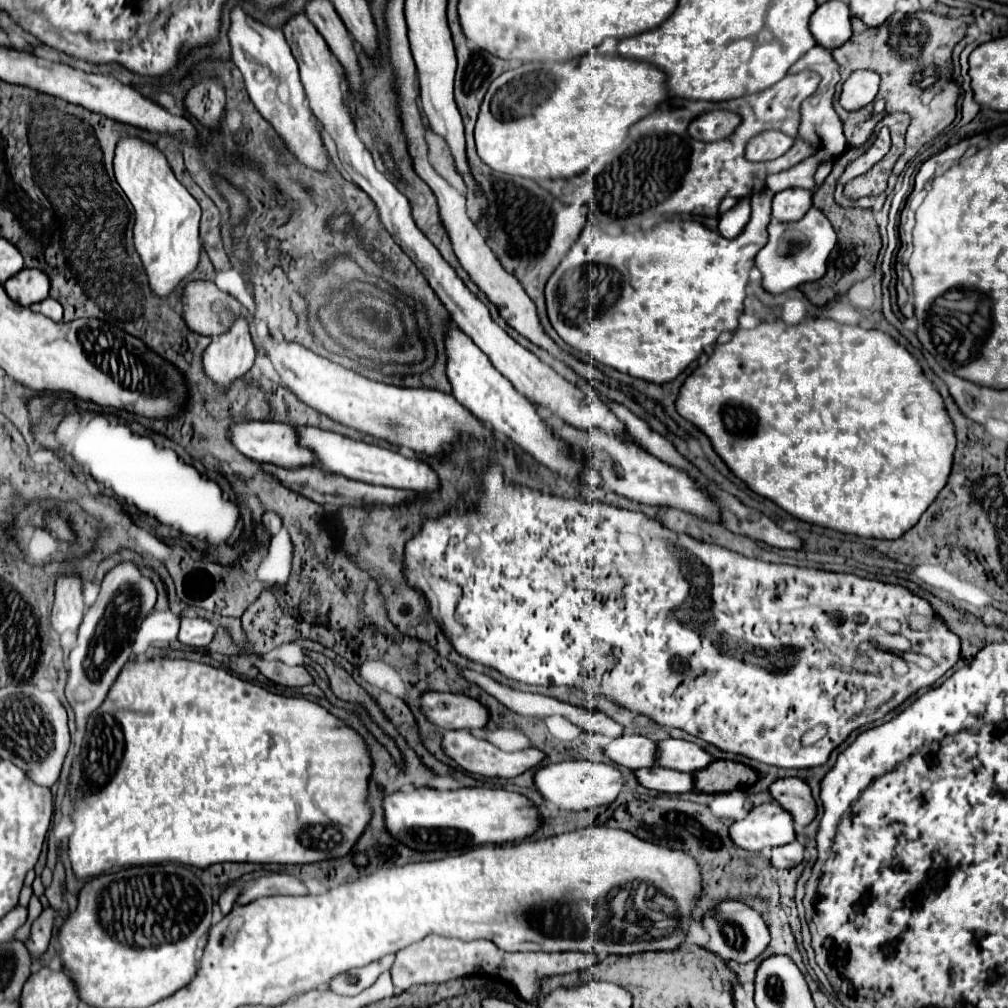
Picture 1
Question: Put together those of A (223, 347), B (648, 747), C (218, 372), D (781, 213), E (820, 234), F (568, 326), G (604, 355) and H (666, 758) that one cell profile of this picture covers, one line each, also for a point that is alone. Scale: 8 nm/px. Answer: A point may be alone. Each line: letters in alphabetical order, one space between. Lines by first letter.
A C
B
D
E
F G
H

